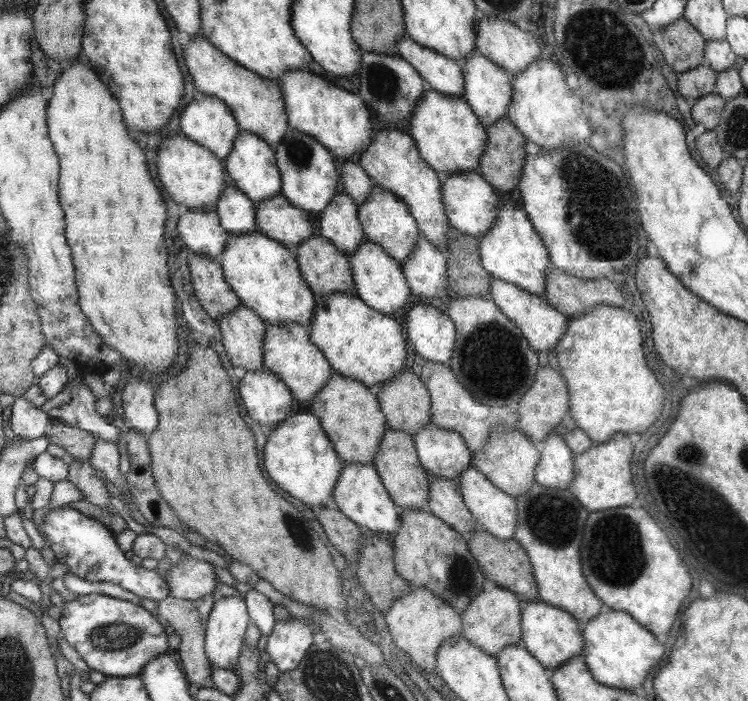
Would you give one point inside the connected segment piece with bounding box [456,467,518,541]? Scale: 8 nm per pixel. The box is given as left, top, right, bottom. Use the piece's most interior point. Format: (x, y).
(496, 512)

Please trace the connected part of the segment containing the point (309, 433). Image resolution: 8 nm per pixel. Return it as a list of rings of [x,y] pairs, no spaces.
[[[309,413],[292,414],[275,425],[263,450],[263,466],[267,466],[271,480],[313,510],[332,505],[335,484],[338,484],[343,465],[343,460],[338,457],[329,436],[322,429],[321,420]]]

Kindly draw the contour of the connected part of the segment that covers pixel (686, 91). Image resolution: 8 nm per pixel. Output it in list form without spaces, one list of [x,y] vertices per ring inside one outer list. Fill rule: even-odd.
[[[704,63],[685,73],[680,73],[676,87],[685,100],[693,103],[699,97],[714,92],[715,79],[716,72]]]

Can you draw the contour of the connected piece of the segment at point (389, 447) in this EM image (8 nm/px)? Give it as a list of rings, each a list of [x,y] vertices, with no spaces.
[[[387,428],[382,444],[379,445],[378,456],[375,456],[372,464],[381,476],[382,485],[397,506],[403,509],[425,510],[430,500],[429,482],[423,468],[419,466],[418,454],[415,454],[415,444],[411,437],[402,430]]]

